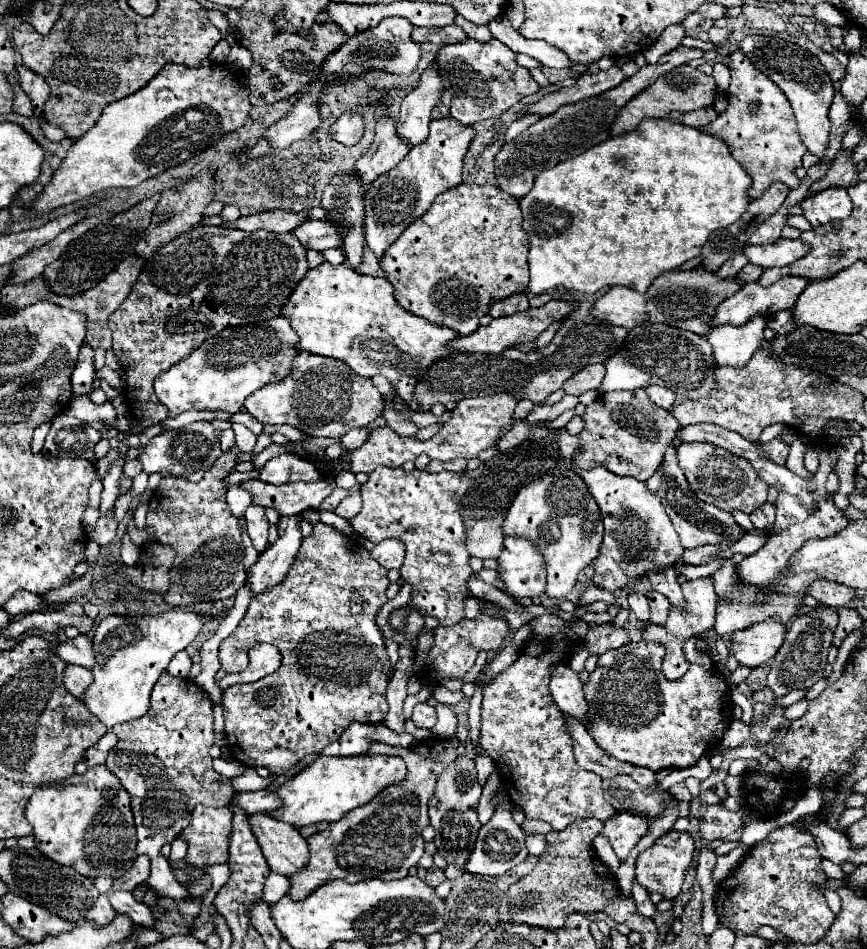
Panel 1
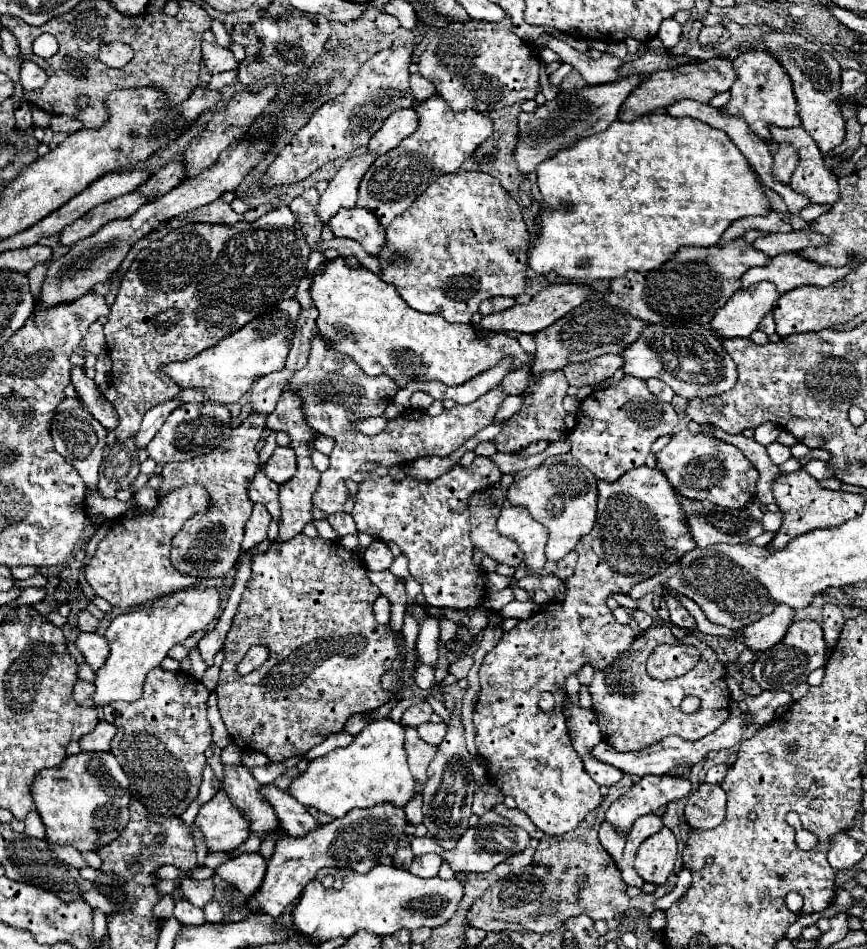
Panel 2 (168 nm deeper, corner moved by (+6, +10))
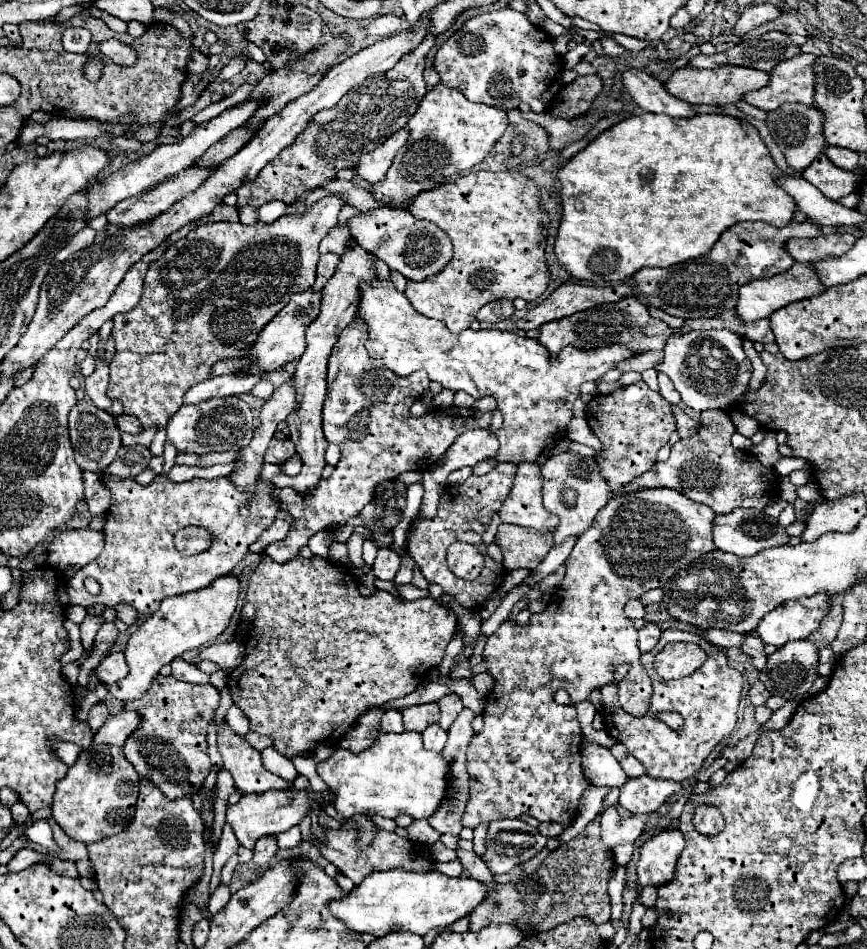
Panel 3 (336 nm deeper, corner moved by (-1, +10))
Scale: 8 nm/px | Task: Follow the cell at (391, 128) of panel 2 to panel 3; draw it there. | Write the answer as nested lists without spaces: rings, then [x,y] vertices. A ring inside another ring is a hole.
[[[400,129],[398,133],[394,133],[386,143],[382,143],[378,149],[366,153],[360,157],[358,165],[356,165],[356,173],[368,181],[368,183],[378,183],[386,179],[386,171],[392,165],[392,159],[396,157],[398,149],[406,143],[408,139],[408,131]]]

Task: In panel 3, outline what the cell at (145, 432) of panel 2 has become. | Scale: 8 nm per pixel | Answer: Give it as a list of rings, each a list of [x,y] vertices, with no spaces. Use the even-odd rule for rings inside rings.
[[[258,373],[258,377],[234,377],[234,375],[220,375],[214,379],[206,379],[204,383],[198,383],[190,389],[190,395],[184,397],[184,403],[198,403],[210,397],[222,397],[222,395],[240,395],[250,391],[264,375]]]

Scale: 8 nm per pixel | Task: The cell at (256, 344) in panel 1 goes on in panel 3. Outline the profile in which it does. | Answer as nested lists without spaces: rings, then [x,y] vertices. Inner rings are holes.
[[[312,289],[296,293],[294,297],[290,297],[286,307],[260,331],[258,341],[254,343],[254,347],[250,351],[250,355],[254,355],[256,359],[254,359],[252,367],[246,369],[244,373],[270,373],[270,371],[280,369],[286,363],[298,359],[306,347],[304,333],[306,333],[308,325],[318,317],[320,301],[322,301],[322,291],[312,291]]]

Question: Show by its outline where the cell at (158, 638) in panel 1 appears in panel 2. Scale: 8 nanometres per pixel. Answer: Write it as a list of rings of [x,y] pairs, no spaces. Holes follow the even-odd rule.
[[[183,589],[157,599],[153,605],[141,611],[129,611],[117,615],[105,631],[109,643],[109,657],[103,667],[95,671],[93,701],[97,707],[105,707],[113,701],[133,703],[143,693],[143,681],[151,669],[155,669],[167,655],[167,651],[187,639],[191,633],[205,629],[219,611],[219,593],[215,589]]]

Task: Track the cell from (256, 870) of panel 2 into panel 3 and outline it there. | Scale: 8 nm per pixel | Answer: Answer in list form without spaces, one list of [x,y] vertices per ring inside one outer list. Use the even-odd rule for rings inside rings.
[[[262,837],[256,841],[256,847],[254,847],[254,863],[272,863],[274,861],[274,855],[278,851],[278,845],[276,845],[276,837]]]

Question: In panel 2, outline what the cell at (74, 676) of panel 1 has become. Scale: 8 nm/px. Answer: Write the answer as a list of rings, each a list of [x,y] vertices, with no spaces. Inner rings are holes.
[[[79,679],[75,683],[75,689],[73,689],[73,699],[79,703],[79,705],[85,705],[85,707],[93,707],[95,703],[91,701],[91,693],[95,691],[95,685],[91,681],[83,681]]]

